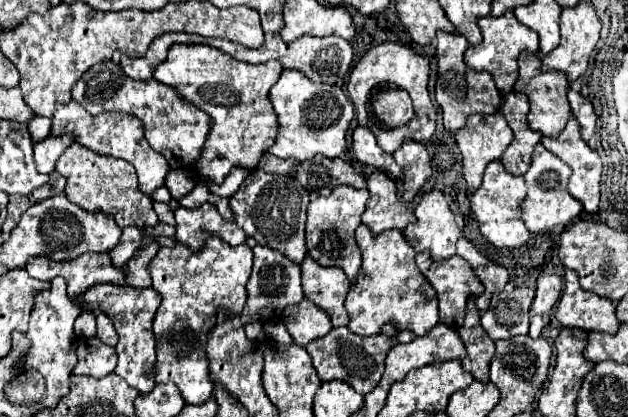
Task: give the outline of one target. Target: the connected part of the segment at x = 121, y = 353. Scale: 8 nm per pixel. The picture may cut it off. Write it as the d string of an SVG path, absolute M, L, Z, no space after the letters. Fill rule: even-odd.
M100 283L96 287L90 287L84 295L80 295L80 299L88 311L102 311L114 323L114 329L120 337L116 345L118 365L114 373L126 379L126 383L138 389L140 393L150 393L154 389L152 367L156 361L156 341L152 333L152 319L160 305L160 295L154 289L132 289L124 285Z

